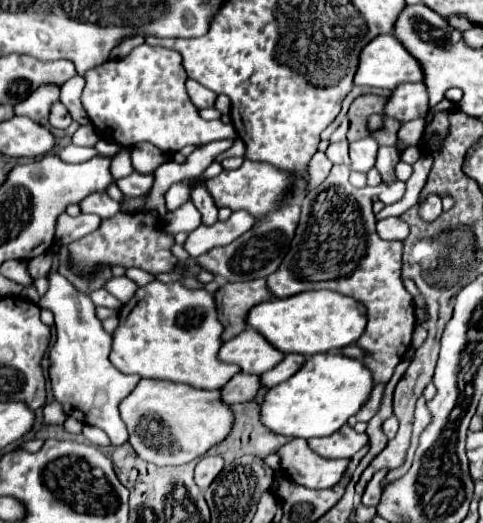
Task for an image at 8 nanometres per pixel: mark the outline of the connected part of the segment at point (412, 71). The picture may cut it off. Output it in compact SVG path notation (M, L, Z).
M377 36L359 56L355 86L383 84L375 88L391 90L401 82L423 82L423 68L395 36Z

